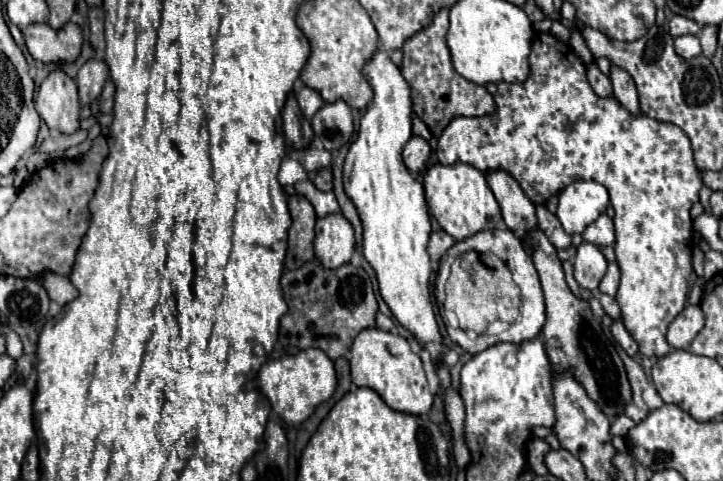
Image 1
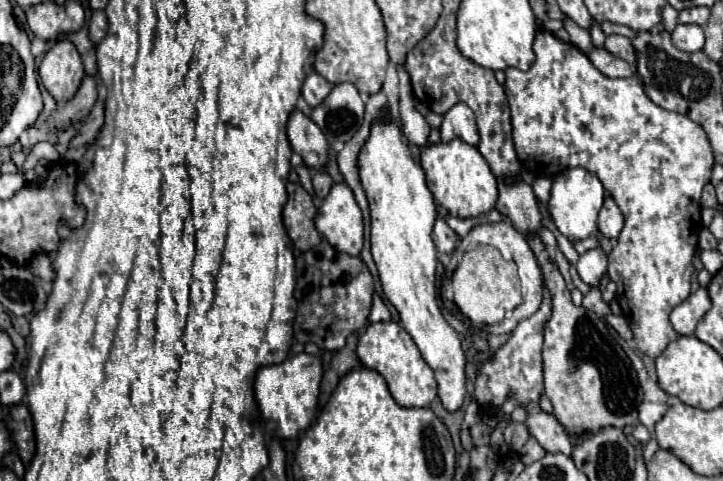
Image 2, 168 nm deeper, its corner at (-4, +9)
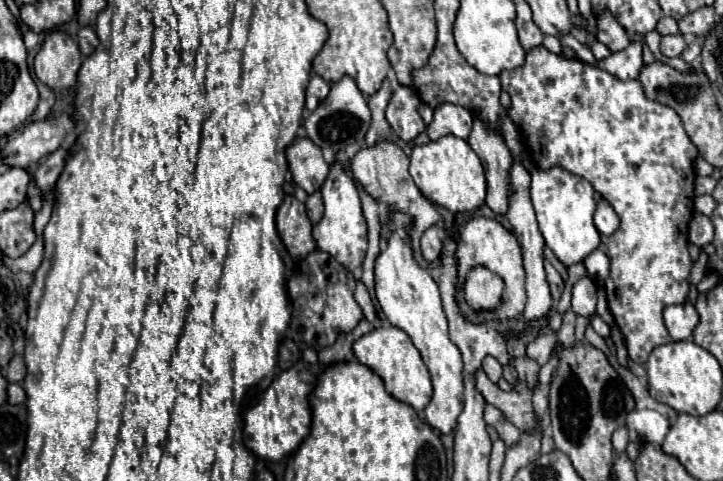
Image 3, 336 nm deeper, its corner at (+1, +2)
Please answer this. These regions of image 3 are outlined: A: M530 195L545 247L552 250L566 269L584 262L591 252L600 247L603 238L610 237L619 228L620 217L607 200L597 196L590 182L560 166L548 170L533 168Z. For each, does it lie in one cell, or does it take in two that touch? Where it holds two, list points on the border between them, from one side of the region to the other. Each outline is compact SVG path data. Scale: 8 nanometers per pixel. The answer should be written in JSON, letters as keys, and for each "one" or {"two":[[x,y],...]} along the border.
{"A":{"two":[[596,195],[596,206],[592,221],[602,238]]}}

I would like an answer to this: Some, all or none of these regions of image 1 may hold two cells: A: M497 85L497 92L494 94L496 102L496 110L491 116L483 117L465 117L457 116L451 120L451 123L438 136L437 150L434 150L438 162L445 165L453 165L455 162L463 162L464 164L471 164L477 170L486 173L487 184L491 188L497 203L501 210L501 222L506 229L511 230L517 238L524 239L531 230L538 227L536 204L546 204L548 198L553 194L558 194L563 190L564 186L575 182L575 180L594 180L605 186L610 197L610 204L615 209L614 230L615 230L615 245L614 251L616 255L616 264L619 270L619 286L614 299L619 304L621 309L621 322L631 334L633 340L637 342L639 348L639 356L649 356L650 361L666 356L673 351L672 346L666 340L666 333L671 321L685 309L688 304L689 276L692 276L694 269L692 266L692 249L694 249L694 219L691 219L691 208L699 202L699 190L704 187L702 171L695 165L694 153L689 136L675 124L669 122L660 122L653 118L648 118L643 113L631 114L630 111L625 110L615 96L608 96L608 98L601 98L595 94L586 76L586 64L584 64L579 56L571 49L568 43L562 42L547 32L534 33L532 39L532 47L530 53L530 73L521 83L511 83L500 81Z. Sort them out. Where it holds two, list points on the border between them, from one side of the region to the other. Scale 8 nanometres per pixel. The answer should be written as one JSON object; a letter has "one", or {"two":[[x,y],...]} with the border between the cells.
{"A":{"two":[[485,172],[496,167],[506,169],[535,204]]}}

